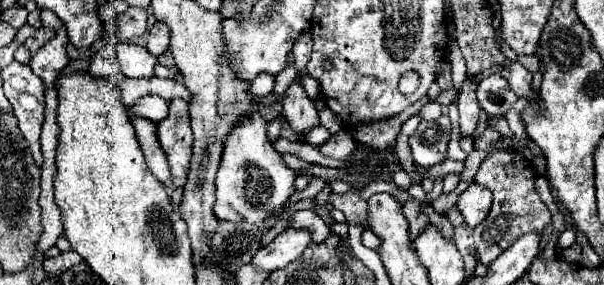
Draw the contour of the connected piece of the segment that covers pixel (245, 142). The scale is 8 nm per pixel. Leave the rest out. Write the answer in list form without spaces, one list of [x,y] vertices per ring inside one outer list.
[[[259,111],[243,115],[239,123],[223,141],[223,157],[217,171],[217,201],[213,215],[225,221],[249,221],[263,225],[267,213],[281,209],[285,201],[295,193],[295,171],[285,167],[281,155],[267,141],[267,121]]]

